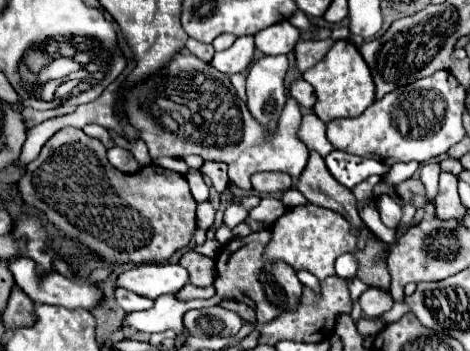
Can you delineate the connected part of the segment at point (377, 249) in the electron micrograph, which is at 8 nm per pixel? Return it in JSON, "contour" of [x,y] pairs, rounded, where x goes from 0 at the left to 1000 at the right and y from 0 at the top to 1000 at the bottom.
{"contour":[[[798,672],[798,689],[781,689],[772,712],[751,718],[760,741],[760,781],[766,798],[787,818],[828,829],[832,789],[823,775],[823,712],[819,689]]]}

